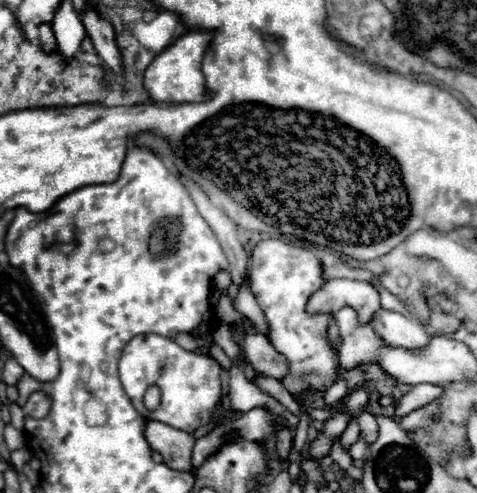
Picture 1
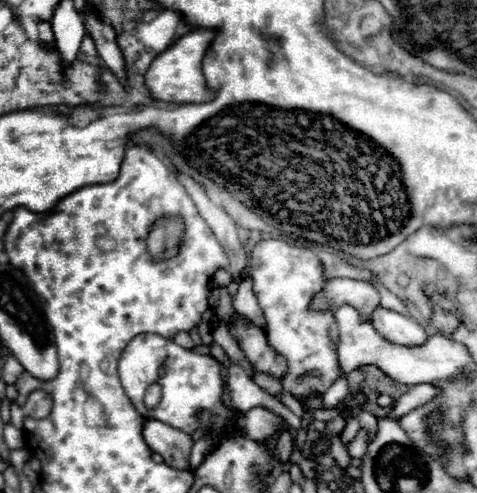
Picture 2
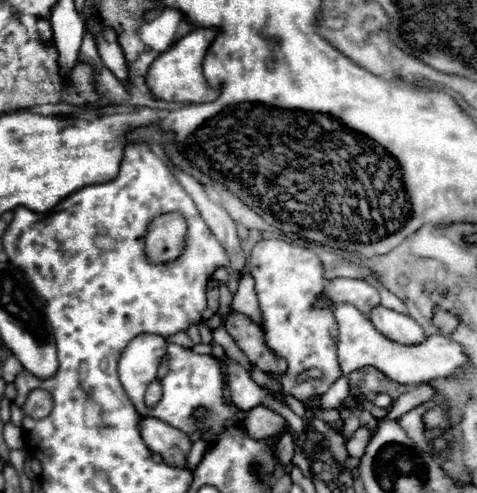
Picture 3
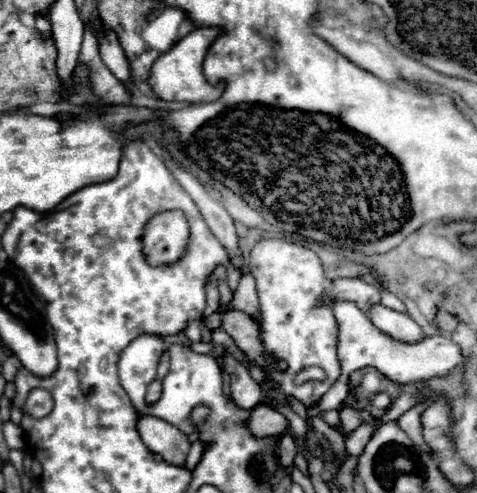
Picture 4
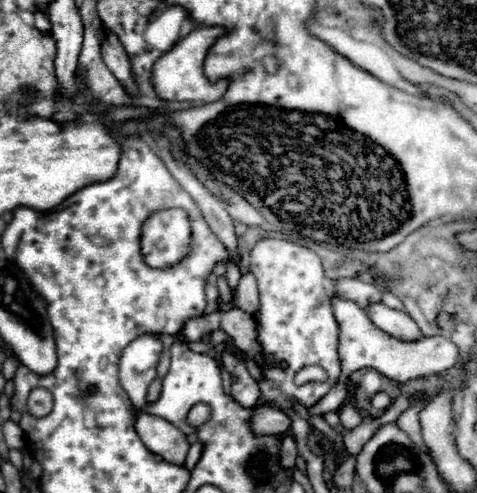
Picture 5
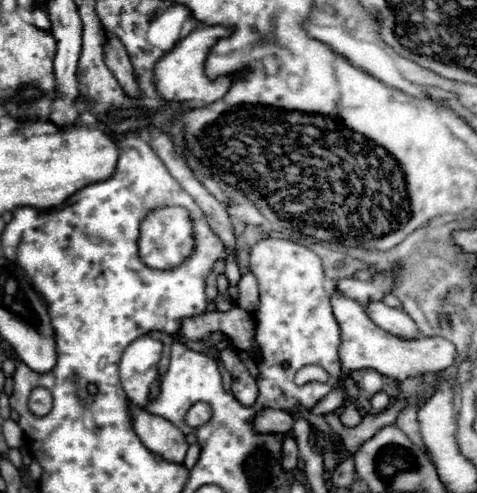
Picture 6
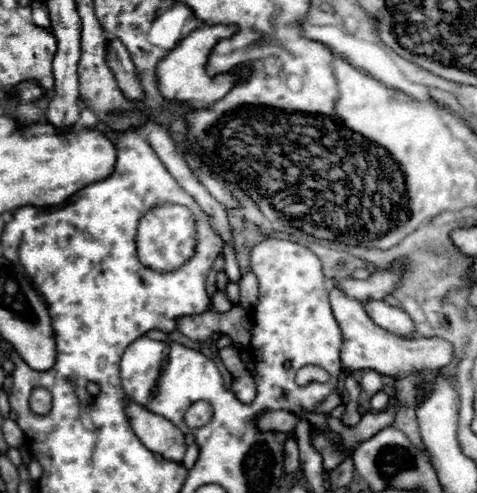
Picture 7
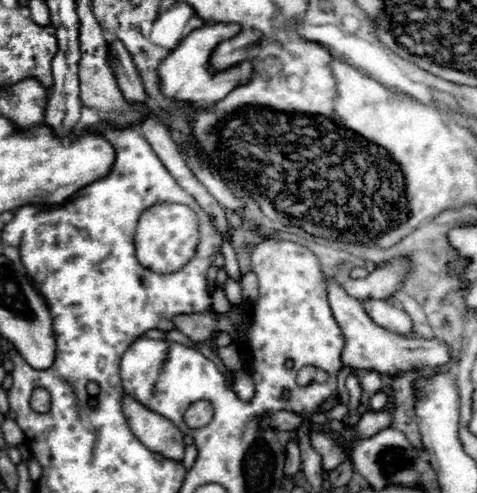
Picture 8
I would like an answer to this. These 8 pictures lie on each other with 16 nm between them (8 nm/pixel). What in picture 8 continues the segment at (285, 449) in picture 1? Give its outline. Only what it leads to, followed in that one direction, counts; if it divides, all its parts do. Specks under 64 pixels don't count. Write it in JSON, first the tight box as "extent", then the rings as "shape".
{"extent":[284,440,302,476],"shape":[[[290,440],[290,442],[286,444],[286,466],[284,466],[284,472],[286,472],[288,476],[294,476],[294,474],[300,472],[300,466],[302,466],[302,462],[300,462],[298,444],[296,444],[294,440]]]}

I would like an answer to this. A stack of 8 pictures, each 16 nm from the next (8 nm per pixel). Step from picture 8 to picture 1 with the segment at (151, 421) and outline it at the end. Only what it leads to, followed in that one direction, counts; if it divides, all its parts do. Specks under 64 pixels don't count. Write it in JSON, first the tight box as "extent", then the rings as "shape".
{"extent":[146,422,196,474],"shape":[[[148,422],[146,440],[152,450],[164,456],[164,464],[168,464],[168,468],[194,474],[192,448],[196,438],[192,434],[162,422]]]}

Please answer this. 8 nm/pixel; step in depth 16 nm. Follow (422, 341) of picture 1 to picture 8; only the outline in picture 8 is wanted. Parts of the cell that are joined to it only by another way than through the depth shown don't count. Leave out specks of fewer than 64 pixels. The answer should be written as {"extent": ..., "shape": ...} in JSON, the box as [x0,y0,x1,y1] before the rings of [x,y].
{"extent":[362,300,412,336],"shape":[[[366,300],[362,304],[364,304],[364,310],[368,312],[368,316],[378,326],[382,326],[390,332],[396,332],[400,336],[412,336],[412,320],[402,308],[392,306],[386,300]]]}

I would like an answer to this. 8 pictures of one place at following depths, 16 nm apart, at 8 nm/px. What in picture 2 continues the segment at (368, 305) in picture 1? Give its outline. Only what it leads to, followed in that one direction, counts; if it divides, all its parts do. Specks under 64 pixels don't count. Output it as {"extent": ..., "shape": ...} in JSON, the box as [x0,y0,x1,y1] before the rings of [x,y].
{"extent":[310,278,380,320],"shape":[[[336,278],[314,294],[310,300],[310,310],[334,312],[344,304],[354,306],[362,320],[370,320],[372,312],[380,306],[380,294],[370,282]]]}

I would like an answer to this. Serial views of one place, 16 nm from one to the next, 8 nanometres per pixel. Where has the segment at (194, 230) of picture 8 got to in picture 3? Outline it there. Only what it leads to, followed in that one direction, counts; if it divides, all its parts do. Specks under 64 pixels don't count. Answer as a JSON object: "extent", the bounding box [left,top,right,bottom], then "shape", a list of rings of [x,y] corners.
{"extent":[146,214,186,262],"shape":[[[180,214],[158,216],[146,234],[146,252],[152,262],[166,262],[180,254],[186,234],[186,222]]]}

